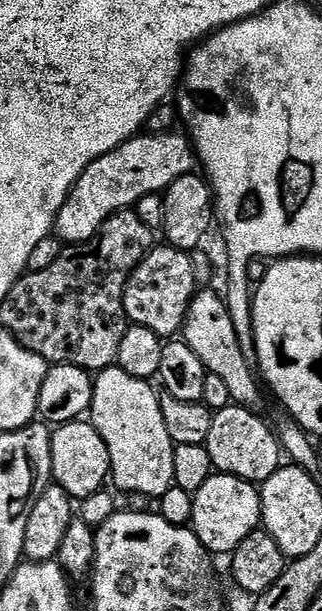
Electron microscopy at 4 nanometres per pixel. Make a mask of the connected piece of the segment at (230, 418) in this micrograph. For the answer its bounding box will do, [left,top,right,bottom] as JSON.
[206,404,284,484]

